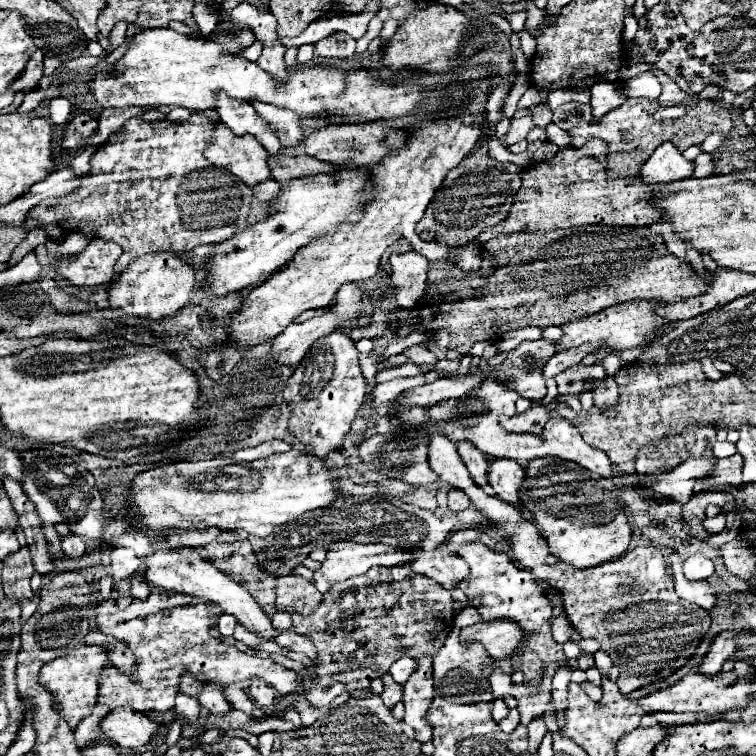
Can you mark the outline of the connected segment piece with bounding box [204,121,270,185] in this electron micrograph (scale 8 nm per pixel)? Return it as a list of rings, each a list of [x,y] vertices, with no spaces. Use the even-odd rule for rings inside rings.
[[[220,121],[214,125],[214,133],[204,147],[204,157],[214,167],[228,169],[248,185],[270,179],[268,151],[252,135],[236,135]]]

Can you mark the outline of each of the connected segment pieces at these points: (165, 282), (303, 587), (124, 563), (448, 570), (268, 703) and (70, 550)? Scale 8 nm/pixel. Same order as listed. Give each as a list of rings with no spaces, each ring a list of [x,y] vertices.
[[[144,255],[144,259],[134,259],[120,275],[114,277],[108,289],[108,299],[112,309],[124,309],[128,315],[164,319],[186,307],[196,283],[194,265],[184,263],[178,255]]]
[[[300,575],[276,577],[276,609],[310,615],[322,601],[322,593]]]
[[[112,548],[113,583],[130,578],[142,563],[132,563],[132,553],[127,549]]]
[[[430,551],[430,555],[416,557],[414,573],[430,577],[446,589],[448,579],[456,581],[456,579],[466,579],[468,577],[468,565],[458,555],[446,555],[442,551]]]
[[[260,679],[252,681],[248,693],[250,693],[252,701],[256,701],[260,707],[272,707],[274,701],[276,701],[276,697],[278,697],[276,689],[272,685],[268,685],[266,681],[260,681]]]
[[[68,535],[68,537],[62,539],[62,551],[64,551],[66,557],[78,559],[78,557],[82,557],[86,553],[86,545],[84,545],[84,541],[80,537]]]

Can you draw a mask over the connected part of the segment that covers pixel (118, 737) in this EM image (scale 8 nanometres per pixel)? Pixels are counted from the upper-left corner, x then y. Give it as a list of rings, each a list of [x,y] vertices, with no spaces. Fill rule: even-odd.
[[[118,707],[100,721],[100,729],[116,745],[136,749],[152,741],[160,725],[144,713],[136,713],[130,707]]]

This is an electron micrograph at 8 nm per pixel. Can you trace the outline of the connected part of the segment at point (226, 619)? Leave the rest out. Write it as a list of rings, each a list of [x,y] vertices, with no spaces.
[[[222,615],[220,621],[218,621],[218,631],[220,635],[224,637],[230,637],[234,633],[234,627],[236,627],[236,619],[232,615]]]

